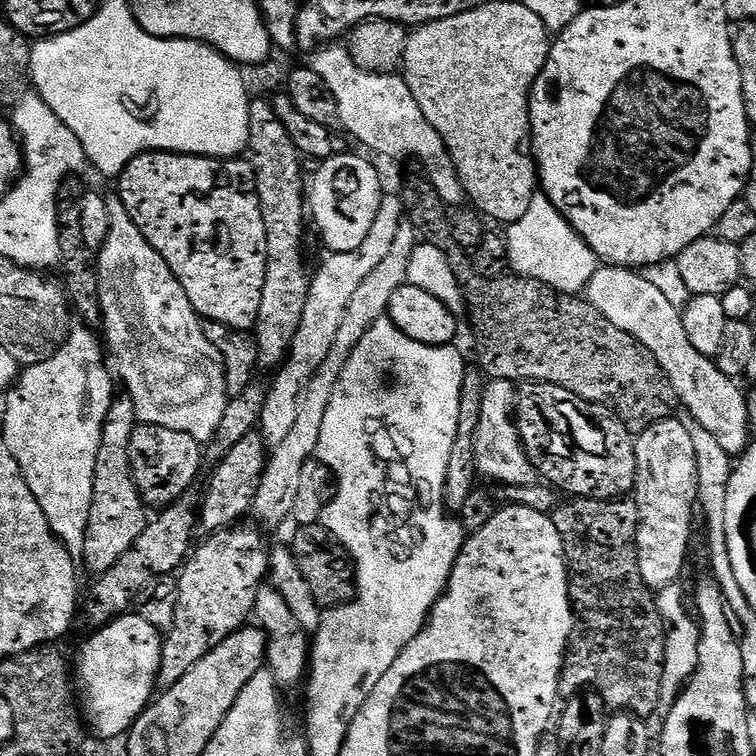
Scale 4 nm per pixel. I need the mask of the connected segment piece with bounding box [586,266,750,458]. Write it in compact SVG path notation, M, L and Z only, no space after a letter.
M600 266L594 278L590 278L586 299L594 306L594 310L598 310L598 314L610 318L618 330L626 330L626 334L642 342L642 346L646 346L646 350L658 358L658 366L662 366L666 378L670 378L670 386L674 386L683 411L689 412L701 423L722 445L726 454L734 458L744 455L750 443L745 389L740 389L733 377L722 374L713 357L698 354L698 350L690 346L681 309L675 308L662 295L662 290L658 290L658 286L646 282L643 274L631 268Z

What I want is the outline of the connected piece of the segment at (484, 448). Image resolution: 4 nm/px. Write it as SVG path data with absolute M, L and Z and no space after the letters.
M488 380L484 385L478 430L474 438L474 462L481 477L489 476L500 486L530 486L537 483L538 473L520 441L520 430L514 419L518 388L510 380Z

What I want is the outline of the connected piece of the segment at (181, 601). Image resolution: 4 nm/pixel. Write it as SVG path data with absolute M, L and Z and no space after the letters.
M233 526L223 532L209 535L208 541L201 548L199 545L179 569L180 580L178 579L176 584L178 603L174 610L174 622L166 629L166 635L163 637L162 662L156 679L161 689L174 686L174 682L178 682L178 678L185 676L198 661L206 658L206 654L210 654L210 650L214 650L218 642L222 642L239 628L245 627L256 611L258 590L265 583L270 572L269 549L264 548L263 534L265 533L259 527L256 527L257 529L240 527L244 526Z

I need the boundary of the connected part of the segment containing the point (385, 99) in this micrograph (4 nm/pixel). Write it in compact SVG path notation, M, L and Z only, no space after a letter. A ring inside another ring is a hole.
M332 42L320 46L311 53L310 67L334 94L338 102L338 114L343 131L353 136L360 144L365 144L380 156L416 156L421 164L423 175L438 190L445 206L460 206L465 203L464 187L456 177L456 167L434 126L426 122L426 114L414 102L410 86L400 74L378 74L362 70L354 62L347 47ZM313 55L313 56L312 56ZM348 132L349 133L348 133Z

